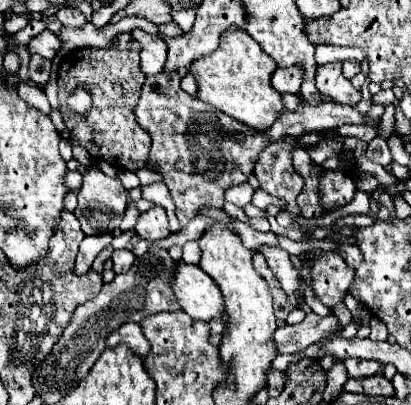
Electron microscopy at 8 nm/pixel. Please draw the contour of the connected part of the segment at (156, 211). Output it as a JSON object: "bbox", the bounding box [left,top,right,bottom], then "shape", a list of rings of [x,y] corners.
{"bbox":[135,206,171,242],"shape":[[[153,206],[149,212],[143,212],[139,216],[139,222],[135,226],[135,232],[147,240],[147,242],[159,242],[165,240],[171,230],[169,230],[169,222],[167,222],[167,214],[161,206]]]}

